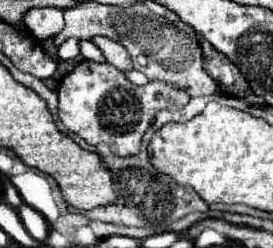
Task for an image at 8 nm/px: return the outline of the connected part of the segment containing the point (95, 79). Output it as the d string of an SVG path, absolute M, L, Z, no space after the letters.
M82 60L58 86L58 116L70 132L80 134L88 144L96 146L108 142L114 154L134 156L138 154L138 144L142 144L152 118L160 110L182 110L188 100L190 94L186 88L164 80L150 80L144 86L136 86L106 62Z

